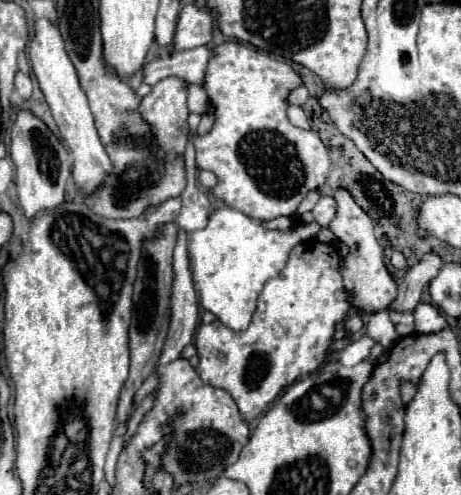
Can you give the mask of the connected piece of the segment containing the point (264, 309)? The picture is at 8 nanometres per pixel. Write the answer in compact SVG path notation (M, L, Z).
M298 244L284 270L264 284L248 330L234 332L218 320L198 330L194 338L200 356L198 376L204 384L228 390L246 422L260 416L286 386L316 372L326 362L336 324L344 322L352 308L348 294L344 294L342 268L344 262L332 244Z

